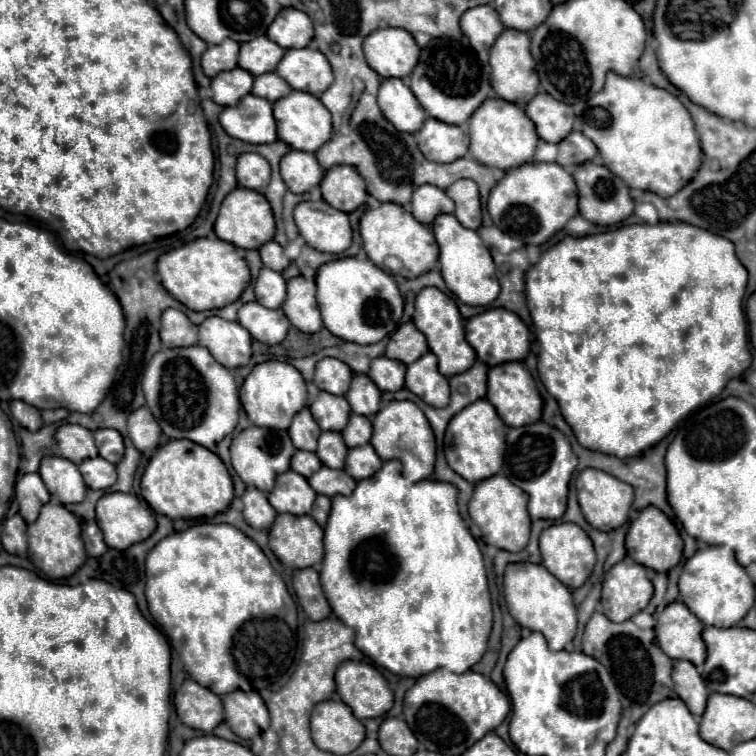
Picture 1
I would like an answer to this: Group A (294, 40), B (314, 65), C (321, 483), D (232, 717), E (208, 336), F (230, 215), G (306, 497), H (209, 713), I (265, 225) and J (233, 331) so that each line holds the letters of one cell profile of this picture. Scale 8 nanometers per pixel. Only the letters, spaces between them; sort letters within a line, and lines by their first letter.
A
B
C
D
E J
F I
G
H

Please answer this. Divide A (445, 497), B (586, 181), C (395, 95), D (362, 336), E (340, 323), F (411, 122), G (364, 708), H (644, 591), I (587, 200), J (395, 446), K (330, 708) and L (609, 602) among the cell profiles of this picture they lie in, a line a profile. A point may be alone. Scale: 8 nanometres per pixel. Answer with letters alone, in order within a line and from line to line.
A
B I
C F
D E
G
H L
J
K

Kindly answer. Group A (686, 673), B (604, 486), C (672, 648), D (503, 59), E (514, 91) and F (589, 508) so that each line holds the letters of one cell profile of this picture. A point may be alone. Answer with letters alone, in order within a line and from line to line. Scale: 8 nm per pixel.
A
B F
C
D E

